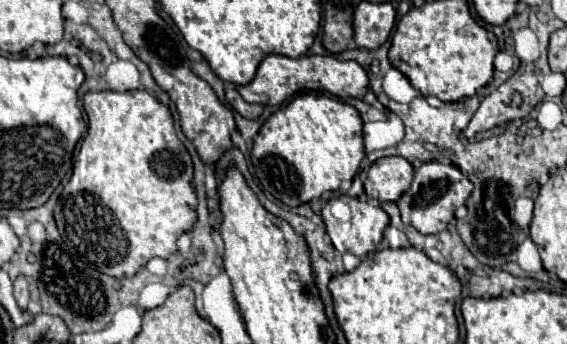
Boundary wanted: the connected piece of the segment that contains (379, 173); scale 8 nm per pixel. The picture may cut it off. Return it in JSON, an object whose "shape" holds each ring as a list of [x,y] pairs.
{"shape":[[[387,156],[373,162],[367,172],[365,192],[379,202],[395,202],[413,180],[413,166],[401,156]]]}

